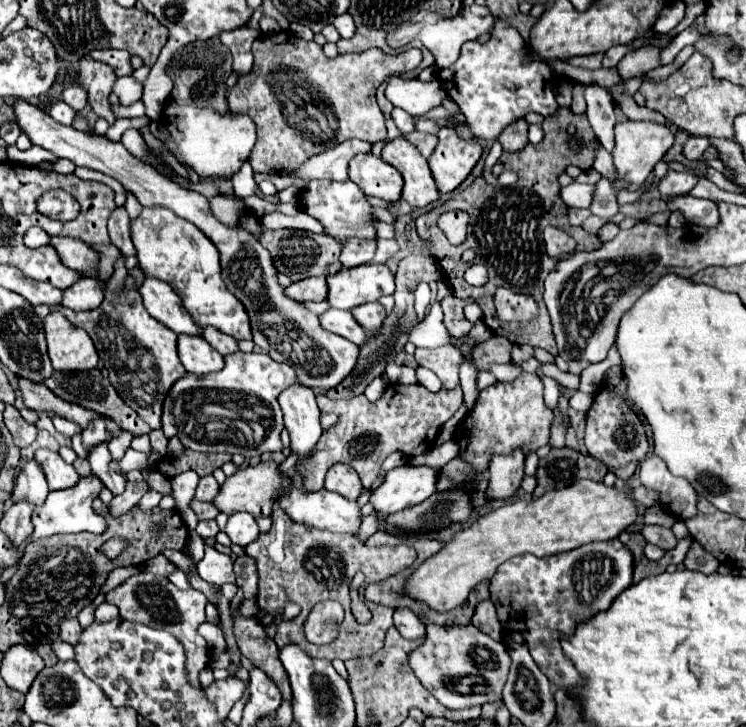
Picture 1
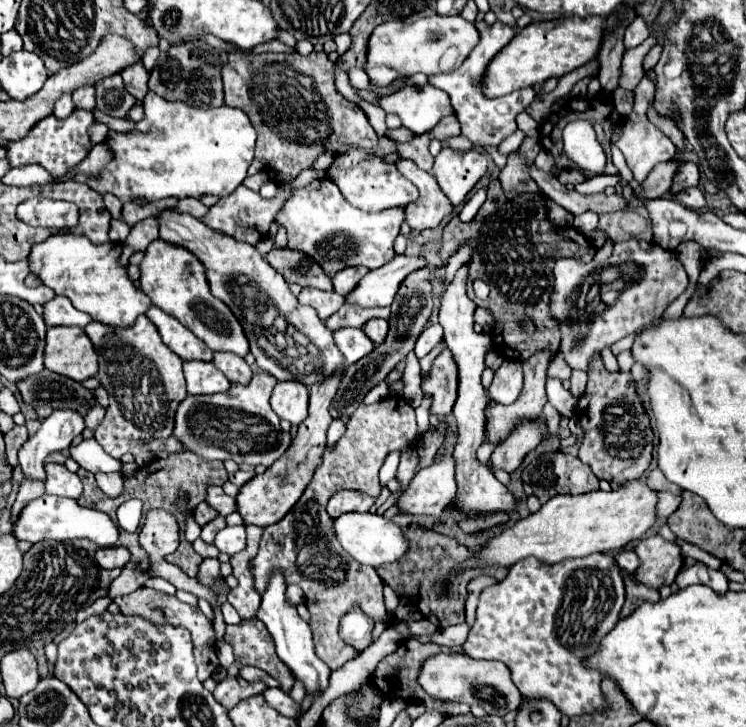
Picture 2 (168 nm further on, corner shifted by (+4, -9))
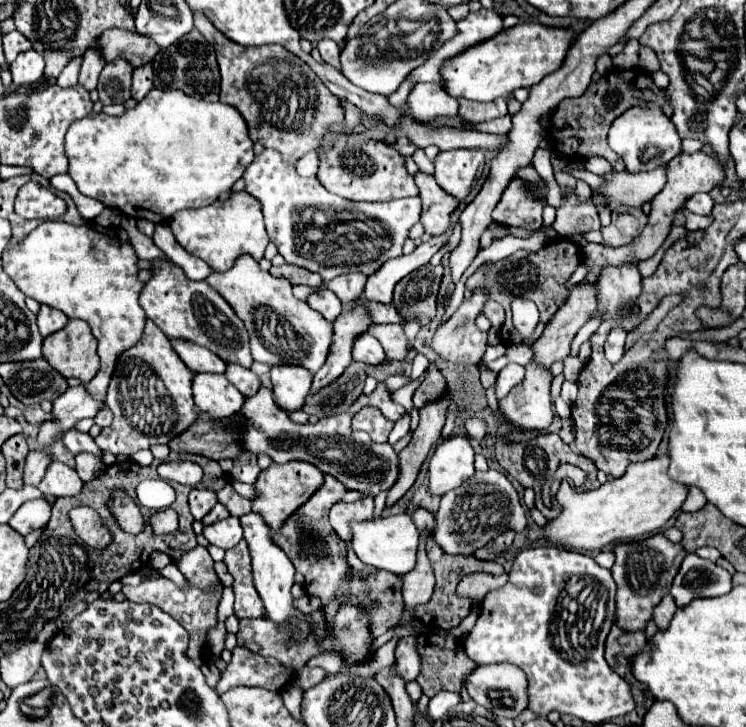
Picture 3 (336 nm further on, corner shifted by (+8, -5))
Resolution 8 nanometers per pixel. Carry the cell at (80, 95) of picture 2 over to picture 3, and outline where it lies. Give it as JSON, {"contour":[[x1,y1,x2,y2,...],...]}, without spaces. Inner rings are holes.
{"contour":[[92,43,88,47,88,53,84,53,78,85,82,85,86,91,92,91,96,87,96,81,98,81,102,67,104,67,104,63,100,61,100,53,96,53,96,43]]}

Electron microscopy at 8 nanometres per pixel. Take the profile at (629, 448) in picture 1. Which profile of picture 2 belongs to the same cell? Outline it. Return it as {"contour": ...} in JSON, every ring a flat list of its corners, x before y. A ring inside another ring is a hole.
{"contour":[[600,353,592,357,592,365,588,367,588,385,578,399,576,417,584,429,578,459,584,461,598,479,624,485,626,481,638,479,652,463,654,433,650,417,642,407,642,399,636,393,632,373,608,373,602,365]]}

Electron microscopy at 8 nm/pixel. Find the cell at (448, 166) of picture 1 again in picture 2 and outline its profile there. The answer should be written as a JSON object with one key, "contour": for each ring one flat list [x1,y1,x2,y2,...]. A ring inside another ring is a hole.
{"contour":[[444,147,434,161,432,175,452,205,458,207,466,201,466,195,474,189,474,185,484,177,486,169,488,159,484,153,476,149,454,151]]}

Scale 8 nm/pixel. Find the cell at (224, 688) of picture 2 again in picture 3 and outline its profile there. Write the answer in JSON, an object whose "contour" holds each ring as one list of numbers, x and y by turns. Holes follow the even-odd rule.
{"contour":[[244,647,232,651,232,661,222,673,216,693,222,695,234,687,262,687,268,691,280,691,292,681,292,673,284,669,278,661,268,661]]}

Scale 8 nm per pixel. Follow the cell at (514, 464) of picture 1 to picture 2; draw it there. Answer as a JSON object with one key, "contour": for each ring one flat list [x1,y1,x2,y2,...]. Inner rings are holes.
{"contour":[[542,417,536,421,522,421,520,425,516,425,516,429,512,429,508,439,504,439,502,443,496,445,492,459,490,459,492,465,512,473,516,467,520,467,524,455,528,451,532,451,532,447,540,445,540,441,546,433,548,433,548,429,546,429]]}

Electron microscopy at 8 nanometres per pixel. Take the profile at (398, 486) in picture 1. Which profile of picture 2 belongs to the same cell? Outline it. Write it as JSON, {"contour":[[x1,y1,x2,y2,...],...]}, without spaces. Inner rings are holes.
{"contour":[[442,455,438,463,416,473,396,505,406,515,440,517,440,513,454,501,456,489,454,457]]}

